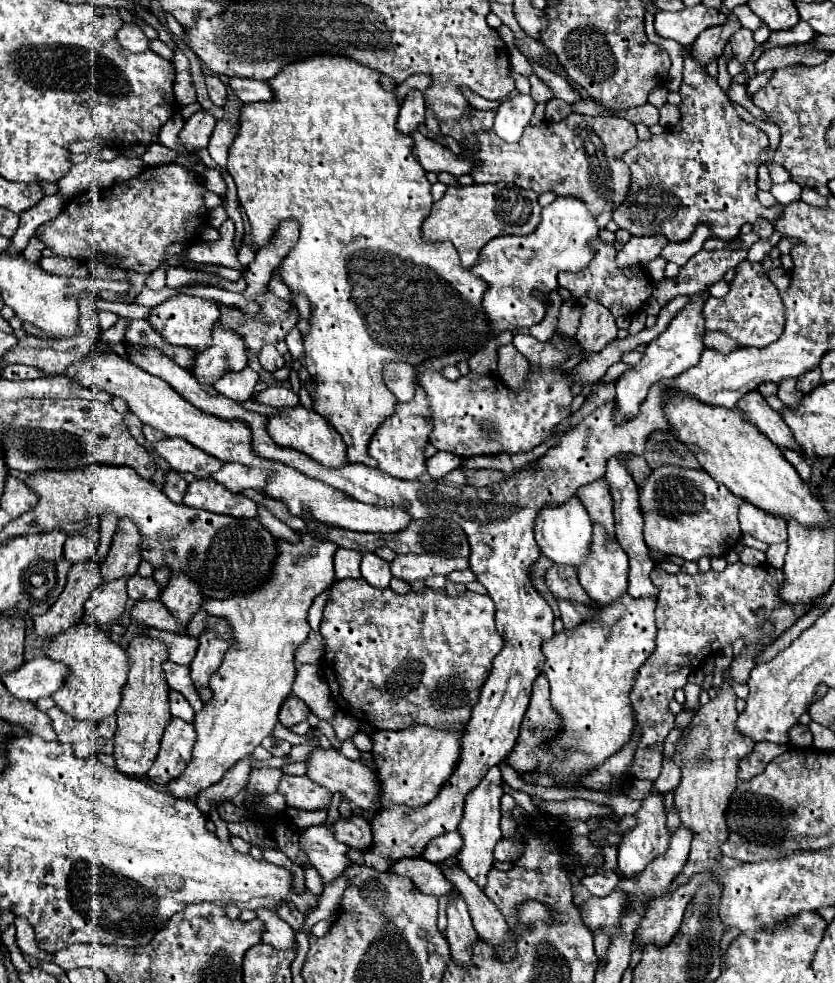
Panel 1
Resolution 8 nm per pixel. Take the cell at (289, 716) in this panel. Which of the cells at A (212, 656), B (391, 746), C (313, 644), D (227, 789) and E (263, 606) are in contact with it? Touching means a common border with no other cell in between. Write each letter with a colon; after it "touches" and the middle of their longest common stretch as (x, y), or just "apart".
A: apart
B: apart
C: apart
D: apart
E: touches (281, 705)

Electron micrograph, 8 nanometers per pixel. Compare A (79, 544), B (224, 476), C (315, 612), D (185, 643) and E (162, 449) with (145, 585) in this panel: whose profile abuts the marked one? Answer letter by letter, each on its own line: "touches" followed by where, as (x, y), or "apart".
A: apart
B: apart
C: apart
D: apart
E: apart

